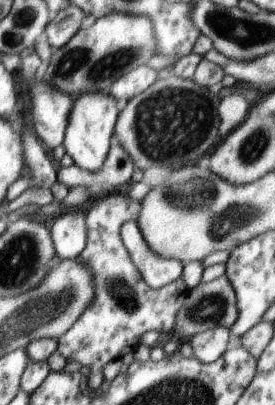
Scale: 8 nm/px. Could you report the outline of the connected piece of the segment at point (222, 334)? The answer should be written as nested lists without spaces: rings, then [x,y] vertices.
[[[222,326],[212,327],[186,340],[192,349],[193,357],[202,363],[209,363],[226,350],[229,344],[229,329]]]

